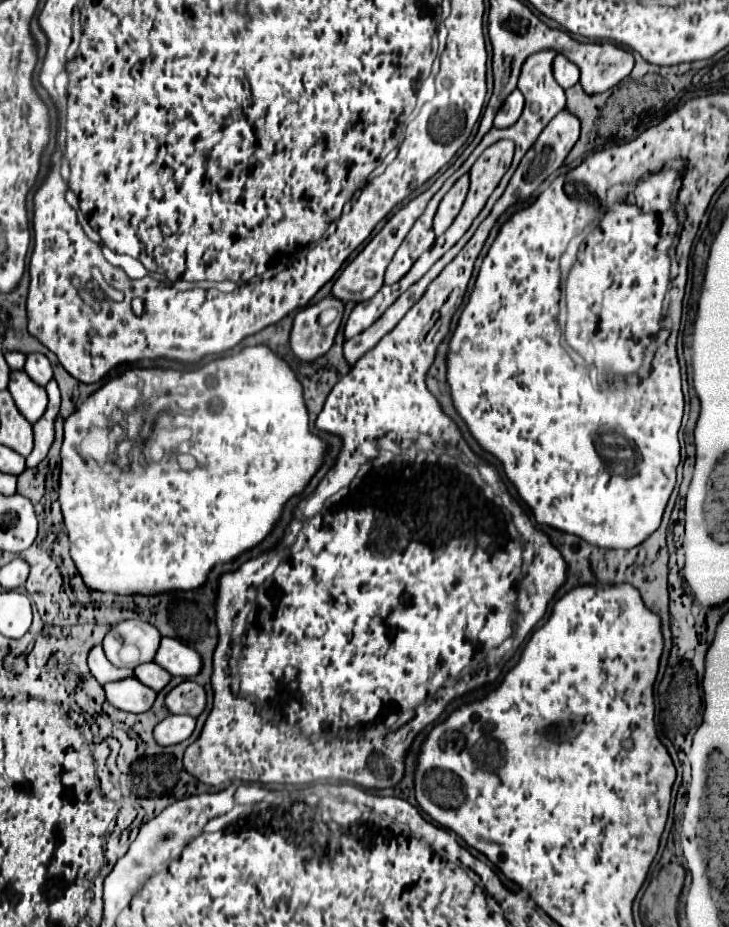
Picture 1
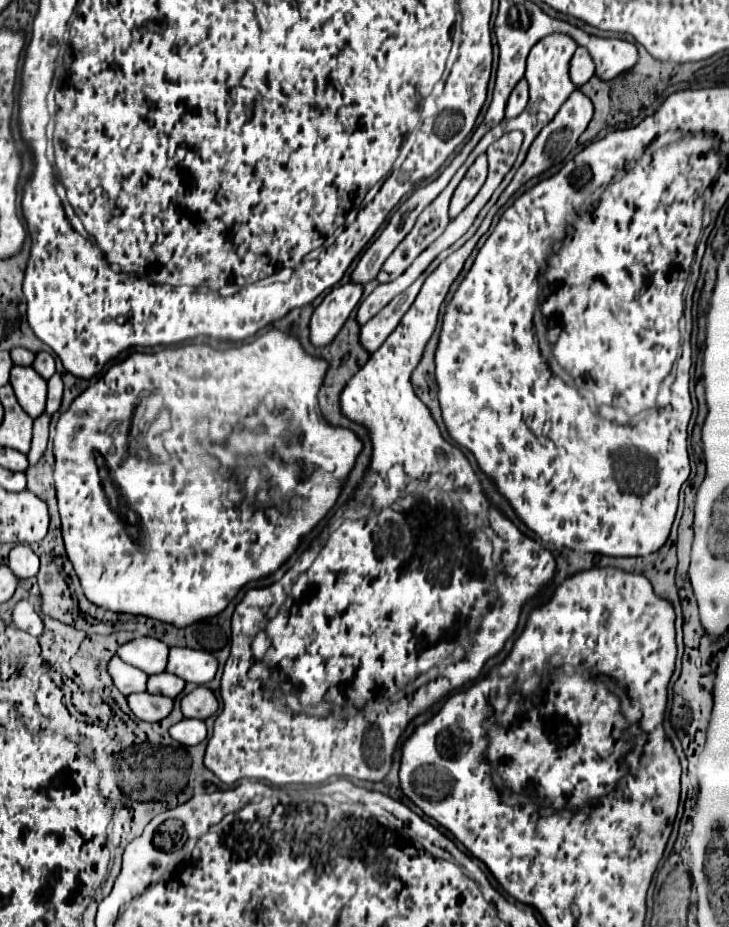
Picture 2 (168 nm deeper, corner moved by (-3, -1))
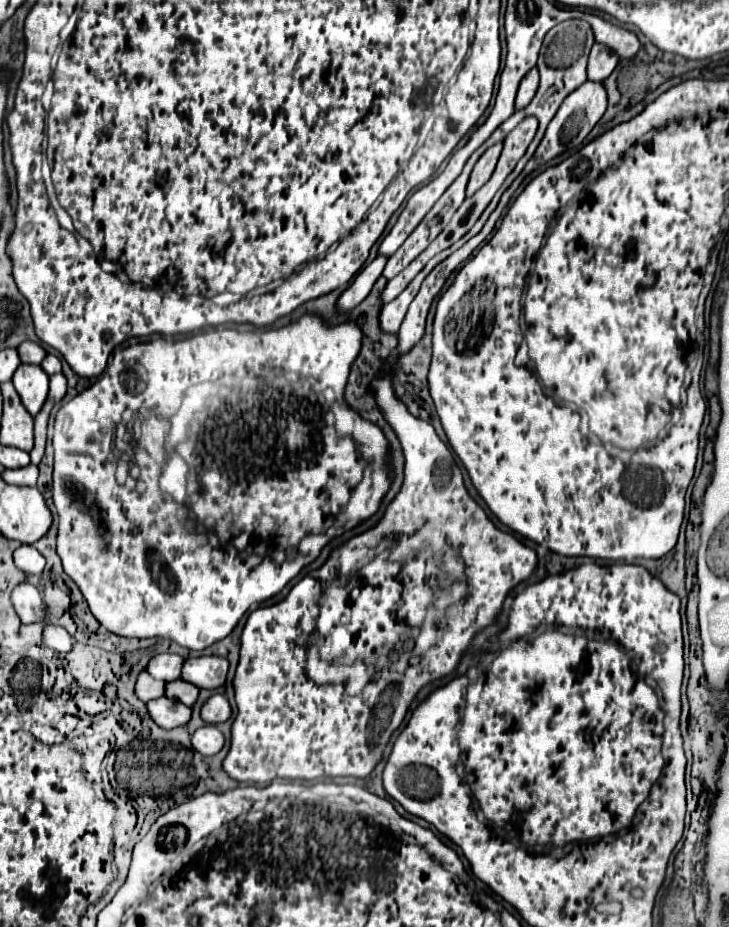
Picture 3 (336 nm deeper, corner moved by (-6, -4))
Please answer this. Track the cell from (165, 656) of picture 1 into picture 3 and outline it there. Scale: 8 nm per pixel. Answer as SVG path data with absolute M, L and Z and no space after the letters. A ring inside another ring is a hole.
M200 656L188 658L184 662L182 680L192 682L198 688L220 688L226 682L228 674L228 660L222 656Z

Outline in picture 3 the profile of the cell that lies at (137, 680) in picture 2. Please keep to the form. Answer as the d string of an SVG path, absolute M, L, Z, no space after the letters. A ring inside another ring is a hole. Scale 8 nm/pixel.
M142 672L138 676L138 682L136 682L136 696L142 702L150 702L154 698L162 698L164 690L166 690L164 686L166 686L166 682L152 678L148 672Z

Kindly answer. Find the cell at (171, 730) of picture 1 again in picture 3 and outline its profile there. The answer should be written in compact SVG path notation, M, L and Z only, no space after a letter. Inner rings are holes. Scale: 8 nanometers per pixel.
M208 724L194 732L192 746L196 752L200 752L204 756L214 756L224 748L224 734L216 726Z

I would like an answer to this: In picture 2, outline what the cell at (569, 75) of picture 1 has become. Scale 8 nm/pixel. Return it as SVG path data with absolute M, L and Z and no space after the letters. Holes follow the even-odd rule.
M579 47L571 59L571 65L569 65L569 75L571 75L571 81L575 87L581 87L583 83L587 83L595 73L595 65L591 63L591 57L587 55L587 49Z

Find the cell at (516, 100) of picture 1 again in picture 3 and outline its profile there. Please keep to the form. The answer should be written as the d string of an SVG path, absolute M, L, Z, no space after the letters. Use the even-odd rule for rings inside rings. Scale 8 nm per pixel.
M532 68L520 82L520 90L518 90L518 96L516 96L516 110L524 108L536 94L536 88L538 88L538 68Z

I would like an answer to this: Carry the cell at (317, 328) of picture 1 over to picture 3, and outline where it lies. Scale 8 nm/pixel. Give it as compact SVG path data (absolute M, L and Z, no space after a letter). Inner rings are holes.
M378 254L364 270L360 270L358 276L354 278L354 282L338 298L338 308L346 312L346 310L352 310L354 306L358 306L370 294L374 282L382 276L382 270L384 270L386 262L388 262L388 258Z

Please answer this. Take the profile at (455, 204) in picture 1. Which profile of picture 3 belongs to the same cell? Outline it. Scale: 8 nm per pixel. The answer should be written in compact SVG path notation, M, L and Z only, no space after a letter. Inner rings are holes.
M502 142L490 146L482 156L480 160L476 162L472 174L470 174L470 182L468 182L468 190L466 190L466 196L472 196L476 190L480 190L492 176L494 168L496 168L496 162L498 162L498 156L502 152Z

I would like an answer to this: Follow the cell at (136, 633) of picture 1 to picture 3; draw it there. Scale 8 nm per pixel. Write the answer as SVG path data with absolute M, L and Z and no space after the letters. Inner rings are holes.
M158 654L150 660L148 664L148 674L158 678L158 680L164 680L164 682L170 682L170 680L178 680L180 674L182 674L182 664L184 664L184 658L178 656L178 654Z

